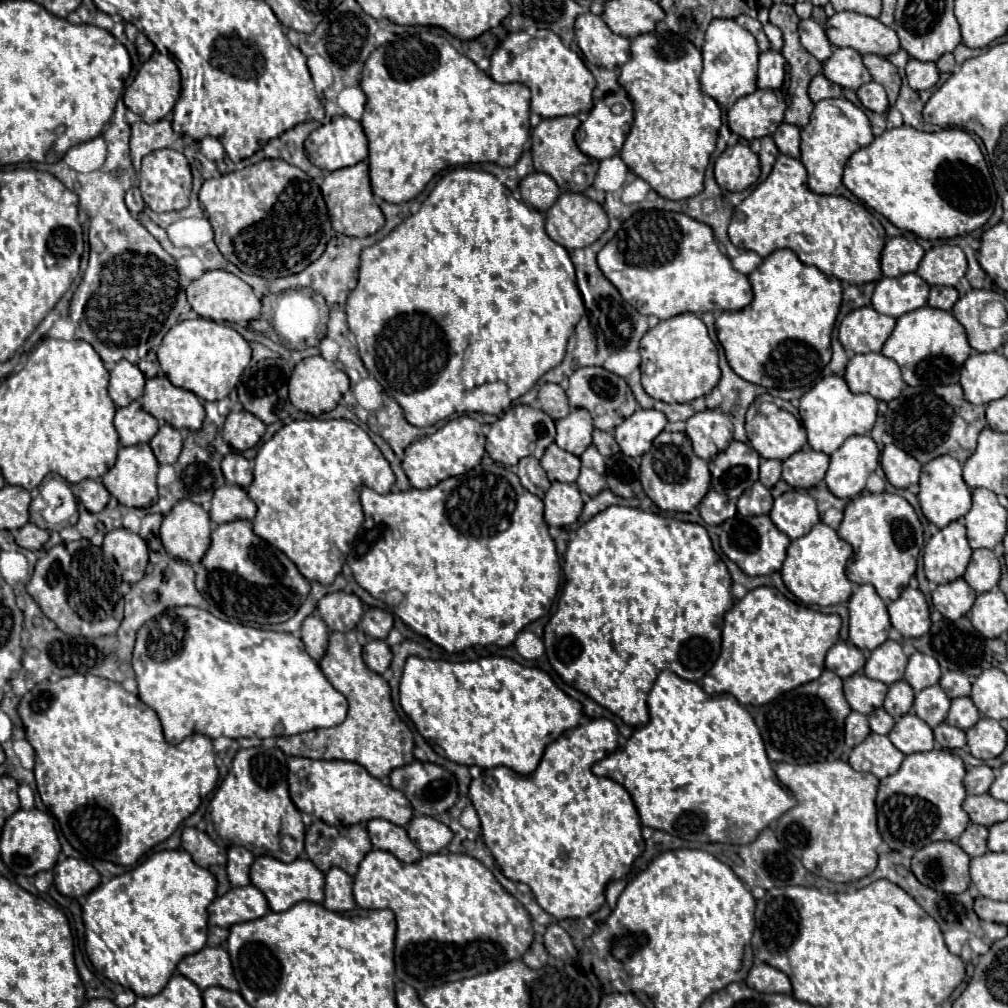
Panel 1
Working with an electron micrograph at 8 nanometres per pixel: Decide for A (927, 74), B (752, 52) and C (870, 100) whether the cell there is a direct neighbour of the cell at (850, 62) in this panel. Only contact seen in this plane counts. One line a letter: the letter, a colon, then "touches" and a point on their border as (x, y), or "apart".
A: apart
B: apart
C: touches (863, 84)

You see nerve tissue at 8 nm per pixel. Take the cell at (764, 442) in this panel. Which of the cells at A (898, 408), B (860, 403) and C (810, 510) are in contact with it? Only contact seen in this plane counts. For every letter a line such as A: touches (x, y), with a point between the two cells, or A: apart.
A: apart
B: touches (802, 424)
C: apart

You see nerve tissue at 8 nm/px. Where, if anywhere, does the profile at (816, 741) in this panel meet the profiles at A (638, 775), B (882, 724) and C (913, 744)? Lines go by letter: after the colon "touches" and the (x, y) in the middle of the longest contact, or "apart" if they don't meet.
A: touches (762, 740)
B: apart
C: apart

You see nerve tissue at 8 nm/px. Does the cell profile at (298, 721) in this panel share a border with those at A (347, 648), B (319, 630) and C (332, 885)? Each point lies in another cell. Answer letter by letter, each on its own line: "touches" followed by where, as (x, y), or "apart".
A: touches (323, 727)
B: touches (306, 651)
C: apart

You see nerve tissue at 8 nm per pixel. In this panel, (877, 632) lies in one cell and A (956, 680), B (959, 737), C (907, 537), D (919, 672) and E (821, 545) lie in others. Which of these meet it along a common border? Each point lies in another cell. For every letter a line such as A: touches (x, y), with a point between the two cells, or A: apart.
A: apart
B: apart
C: touches (875, 590)
D: apart
E: touches (850, 595)

